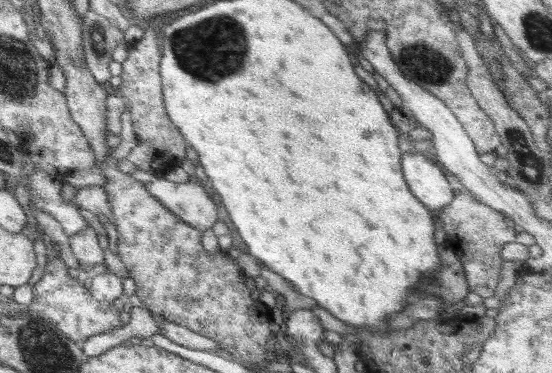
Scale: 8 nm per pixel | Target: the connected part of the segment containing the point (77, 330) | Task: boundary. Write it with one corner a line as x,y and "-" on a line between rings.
59,255
48,263
42,278
34,285
32,303
24,307
29,314
50,321
80,347
91,336
110,332
122,326
119,310
107,301
102,301
102,303
96,301
84,285
69,277
67,270
68,266
63,264

